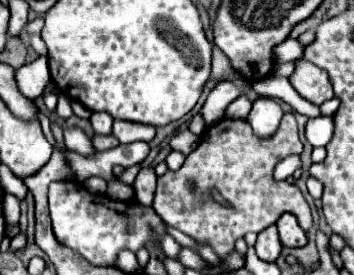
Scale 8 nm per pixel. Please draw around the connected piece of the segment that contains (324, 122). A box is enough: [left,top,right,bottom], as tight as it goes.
[306,117,334,147]

